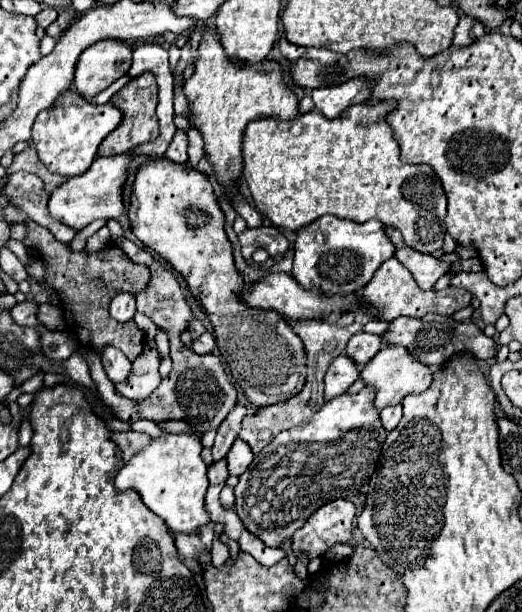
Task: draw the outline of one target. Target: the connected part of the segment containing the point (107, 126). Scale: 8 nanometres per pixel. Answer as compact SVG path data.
M67 91L53 103L51 109L37 115L33 125L33 145L47 169L63 177L75 177L91 167L93 159L97 157L97 147L119 123L121 111L111 103L91 105L75 91Z

